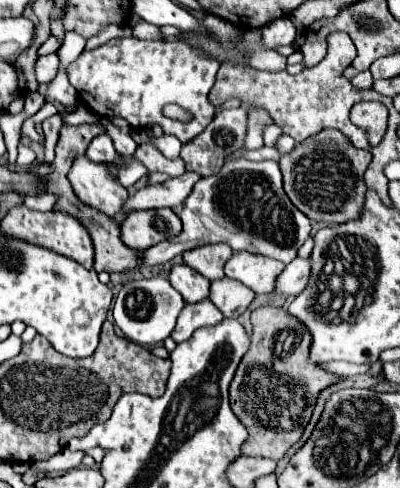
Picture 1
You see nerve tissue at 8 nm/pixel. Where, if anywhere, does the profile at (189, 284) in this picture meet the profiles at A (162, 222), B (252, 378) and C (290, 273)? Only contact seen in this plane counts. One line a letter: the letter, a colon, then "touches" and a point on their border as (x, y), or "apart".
A: apart
B: apart
C: apart

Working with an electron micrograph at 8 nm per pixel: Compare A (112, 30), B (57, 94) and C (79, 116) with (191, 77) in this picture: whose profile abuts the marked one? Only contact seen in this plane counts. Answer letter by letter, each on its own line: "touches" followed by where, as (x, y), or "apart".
A: touches (107, 41)
B: touches (71, 84)
C: touches (90, 109)

